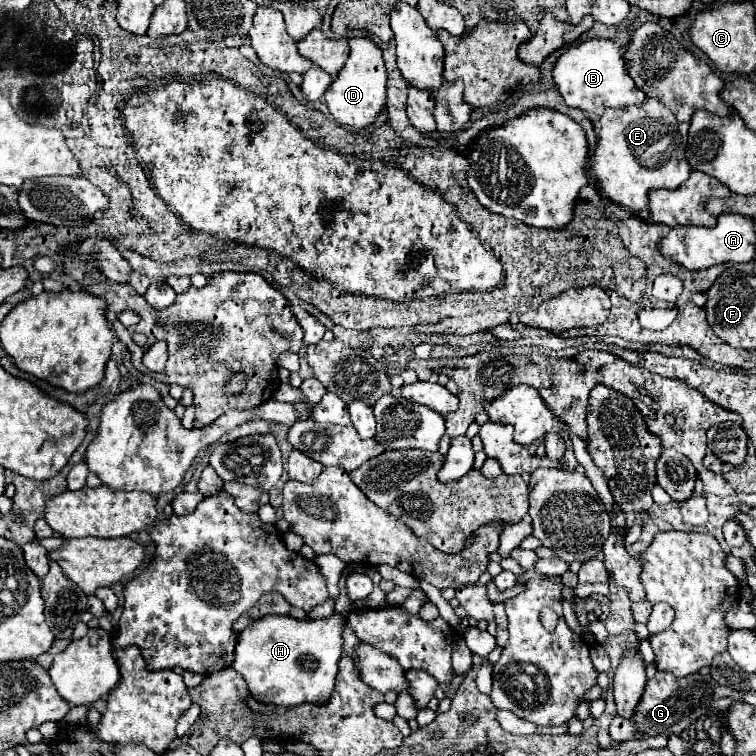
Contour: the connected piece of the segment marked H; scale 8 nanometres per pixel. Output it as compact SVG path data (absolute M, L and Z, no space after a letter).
M266 615L238 635L232 667L244 675L250 693L260 703L294 707L302 703L324 705L332 691L342 655L342 617L292 619L288 615Z

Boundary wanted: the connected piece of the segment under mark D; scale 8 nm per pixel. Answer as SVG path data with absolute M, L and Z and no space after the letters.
M368 37L350 39L350 57L338 77L332 81L330 91L326 91L324 103L338 123L354 129L364 129L372 125L382 111L386 111L386 81L388 73L380 47Z

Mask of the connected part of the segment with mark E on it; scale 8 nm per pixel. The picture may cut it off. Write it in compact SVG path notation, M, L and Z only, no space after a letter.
M646 99L642 107L626 107L626 111L604 111L600 117L598 147L590 155L590 177L596 179L606 199L638 213L648 207L648 193L652 189L678 189L690 177L686 139L688 123L680 123L656 99Z

